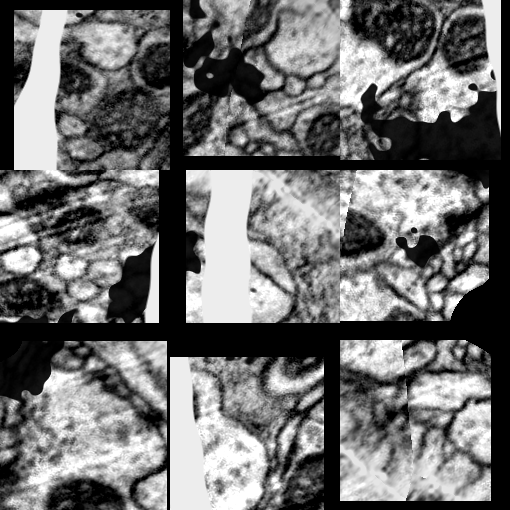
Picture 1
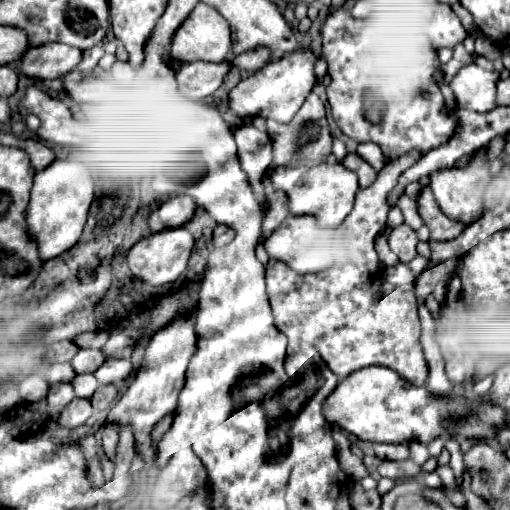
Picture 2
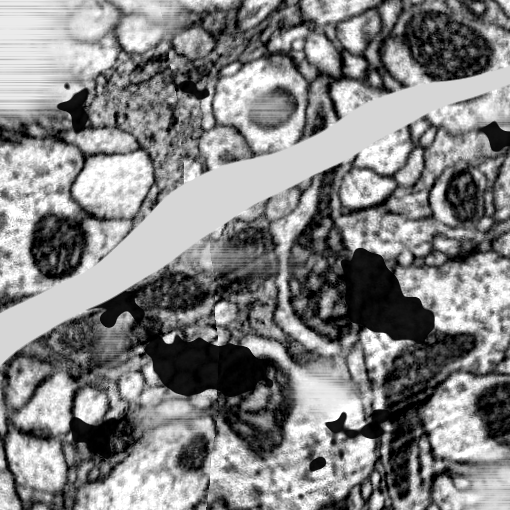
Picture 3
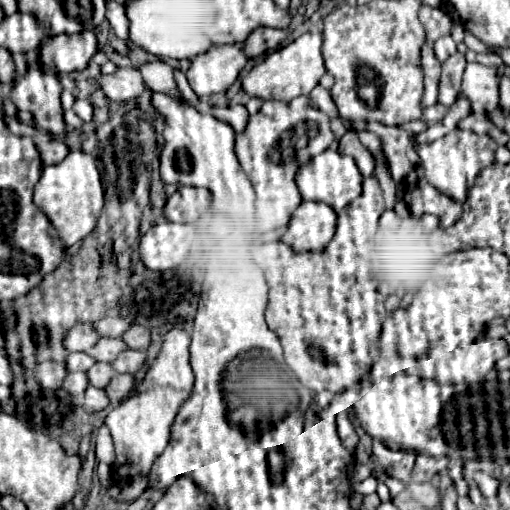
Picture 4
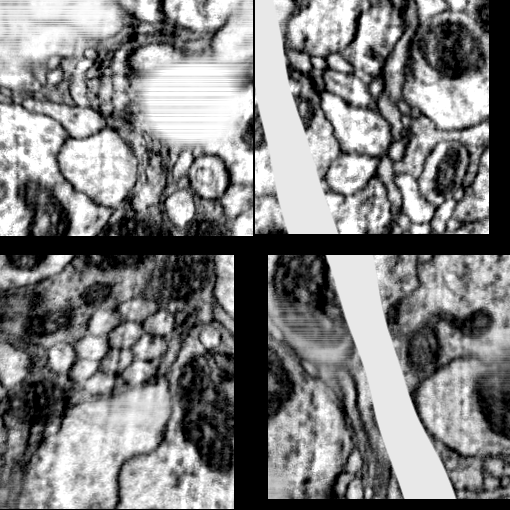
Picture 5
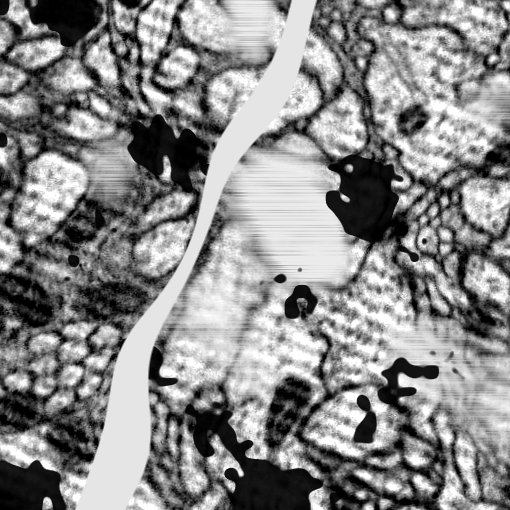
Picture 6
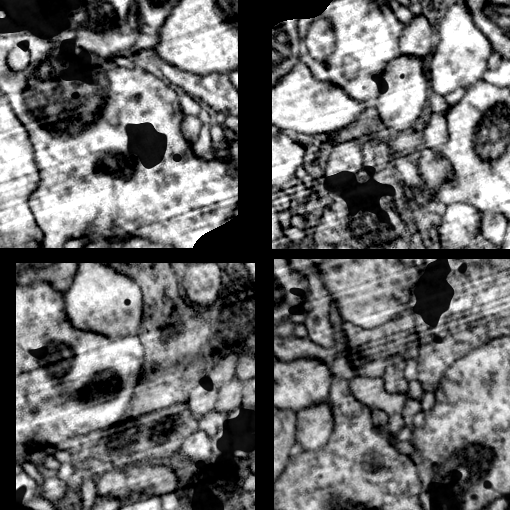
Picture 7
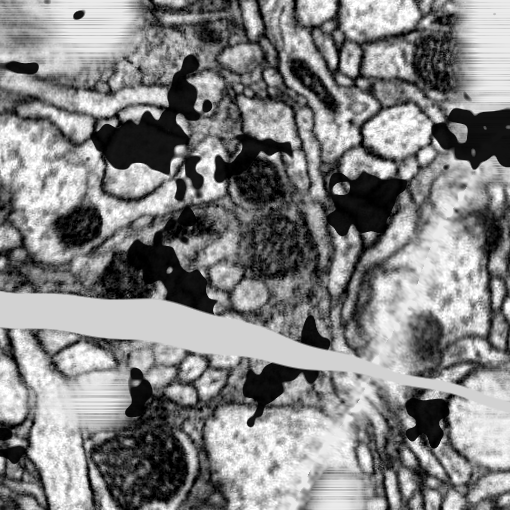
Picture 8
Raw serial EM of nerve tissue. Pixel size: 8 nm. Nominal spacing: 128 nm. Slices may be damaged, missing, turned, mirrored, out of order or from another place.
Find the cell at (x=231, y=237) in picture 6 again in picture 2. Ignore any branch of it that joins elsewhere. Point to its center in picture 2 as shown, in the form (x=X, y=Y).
(x=162, y=376)

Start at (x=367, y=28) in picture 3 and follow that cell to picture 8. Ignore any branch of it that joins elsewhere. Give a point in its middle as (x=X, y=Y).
(x=350, y=53)

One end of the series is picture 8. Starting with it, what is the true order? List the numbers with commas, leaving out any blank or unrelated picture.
8, 1, 3, 5, 7, 4, 2, 6

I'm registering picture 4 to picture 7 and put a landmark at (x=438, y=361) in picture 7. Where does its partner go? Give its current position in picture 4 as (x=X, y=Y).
(x=462, y=236)

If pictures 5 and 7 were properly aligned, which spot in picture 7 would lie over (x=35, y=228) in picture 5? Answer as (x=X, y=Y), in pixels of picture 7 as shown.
(x=94, y=382)

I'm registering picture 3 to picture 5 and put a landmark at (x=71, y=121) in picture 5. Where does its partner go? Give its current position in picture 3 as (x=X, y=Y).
(x=81, y=147)

